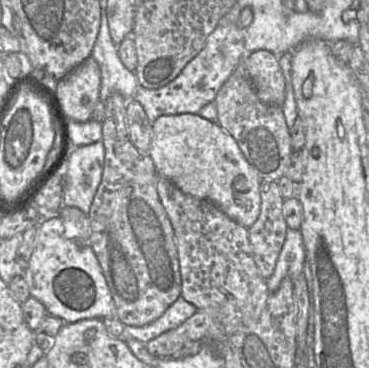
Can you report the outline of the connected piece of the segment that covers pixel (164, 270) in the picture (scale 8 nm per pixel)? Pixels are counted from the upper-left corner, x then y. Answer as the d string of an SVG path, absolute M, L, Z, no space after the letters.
M118 92L104 103L104 170L88 214L90 245L102 268L118 319L124 325L142 327L162 316L181 296L182 279L174 229L157 192L159 175L149 153L141 153L130 141L126 103Z

